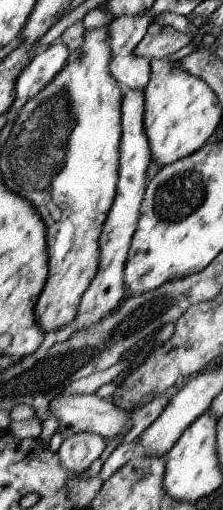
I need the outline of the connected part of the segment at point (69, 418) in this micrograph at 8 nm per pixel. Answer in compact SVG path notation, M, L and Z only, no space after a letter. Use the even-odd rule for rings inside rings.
M97 394L60 396L50 400L49 409L60 421L59 429L63 439L78 432L90 432L101 435L108 441L114 437L125 436L132 427L130 414L124 408L113 404L110 400L98 397Z

